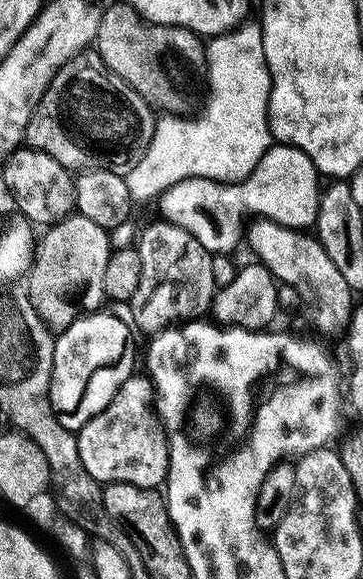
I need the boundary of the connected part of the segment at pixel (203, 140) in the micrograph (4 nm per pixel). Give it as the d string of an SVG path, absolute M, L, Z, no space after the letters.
M243 24L207 42L206 69L208 86L210 85L208 101L197 120L180 115L164 115L155 122L148 151L144 153L140 163L125 176L133 202L155 200L172 185L188 178L239 183L249 176L264 153L272 146L274 140L269 123L271 75L264 59L261 26L250 24Z

